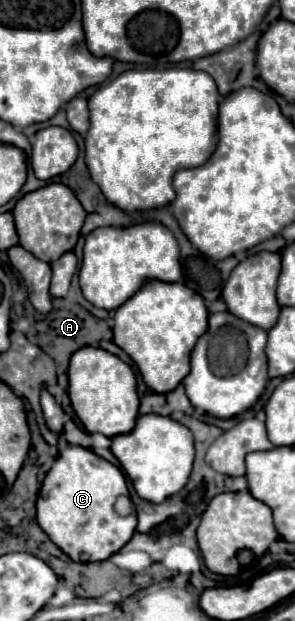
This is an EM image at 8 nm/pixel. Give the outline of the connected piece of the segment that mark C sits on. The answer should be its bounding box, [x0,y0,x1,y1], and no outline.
[36,444,136,562]

